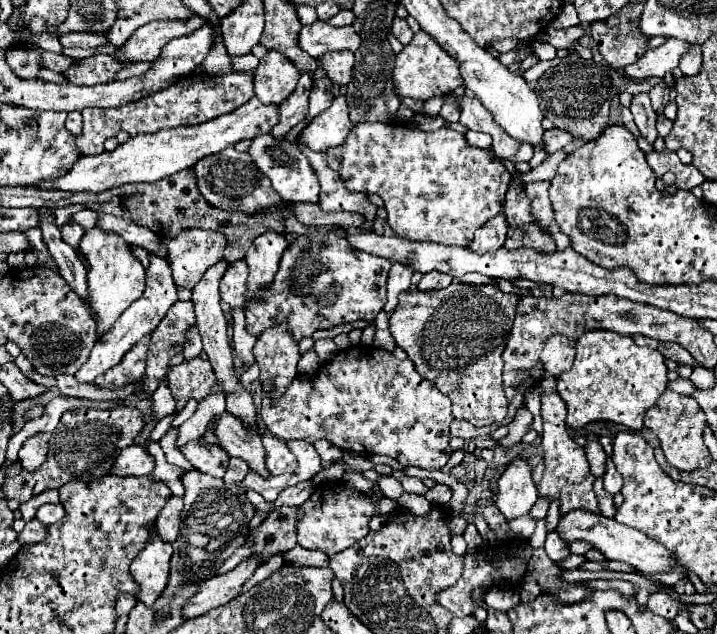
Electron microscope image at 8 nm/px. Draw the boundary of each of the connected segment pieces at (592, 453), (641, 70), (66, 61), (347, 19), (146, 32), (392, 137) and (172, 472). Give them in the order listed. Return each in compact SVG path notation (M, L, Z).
M591 440L587 446L585 446L585 454L587 454L587 460L591 464L591 472L595 478L601 478L605 474L605 464L607 464L607 454L603 450L603 446L595 440Z
M669 38L663 46L659 46L655 50L647 50L645 56L637 60L635 64L625 66L623 68L625 76L639 78L639 80L649 77L663 78L667 72L678 67L681 56L687 52L687 46L689 44L685 44L677 38Z
M43 52L41 54L41 66L49 68L49 70L55 70L55 72L63 72L73 64L75 64L75 60L67 58L63 54L57 54L57 52Z
M341 10L337 16L329 20L331 26L351 26L355 22L355 14L351 10Z
M195 16L193 22L151 22L149 26L141 26L137 32L133 32L129 40L119 48L115 58L121 64L157 60L157 54L161 54L161 46L165 46L165 42L191 34L197 30L197 26L203 24L205 20L199 16Z
M365 122L365 126L355 126L343 146L325 150L325 160L331 170L335 170L349 192L377 194L385 202L387 224L391 230L409 240L429 240L441 244L469 246L473 234L487 220L495 218L505 200L505 192L511 182L511 174L501 162L493 160L491 150L481 150L469 146L461 132L439 128L433 132L423 132L405 124L381 124Z
M150 442L147 449L155 459L155 470L151 472L151 478L157 480L157 482L167 484L173 496L183 496L185 492L183 492L181 476L185 474L185 470L181 470L181 468L177 468L177 466L171 466L171 464L165 460L165 454L163 454L159 443Z

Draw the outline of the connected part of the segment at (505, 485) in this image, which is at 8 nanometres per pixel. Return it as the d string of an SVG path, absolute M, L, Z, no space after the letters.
M525 460L511 462L499 478L499 494L495 506L501 510L505 520L515 520L529 514L537 502L537 488L533 486L531 468Z

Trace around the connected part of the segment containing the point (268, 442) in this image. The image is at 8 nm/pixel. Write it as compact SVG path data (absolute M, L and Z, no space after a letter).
M263 436L263 446L267 452L267 466L273 476L285 474L285 472L295 472L297 460L283 440L279 440L275 436Z

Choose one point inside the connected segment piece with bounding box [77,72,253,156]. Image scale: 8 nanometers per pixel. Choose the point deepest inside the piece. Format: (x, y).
(197, 99)

